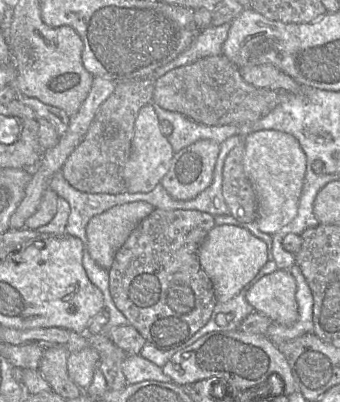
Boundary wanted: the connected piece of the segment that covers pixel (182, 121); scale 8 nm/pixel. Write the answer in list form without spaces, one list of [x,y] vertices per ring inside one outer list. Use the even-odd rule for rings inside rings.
[[[154,101],[151,102],[151,105],[159,121],[166,120],[172,124],[173,131],[166,138],[175,153],[197,140],[210,139],[221,144],[229,137],[239,134],[239,129],[233,125],[207,126],[178,112],[167,111]]]

